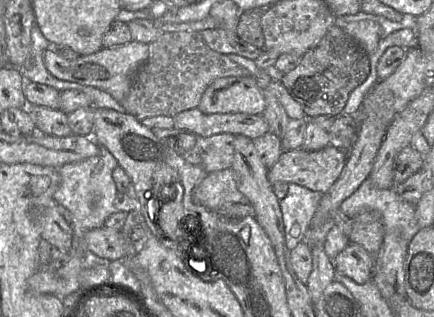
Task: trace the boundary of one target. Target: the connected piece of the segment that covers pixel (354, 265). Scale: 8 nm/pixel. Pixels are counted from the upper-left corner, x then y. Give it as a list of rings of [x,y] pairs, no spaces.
[[[350,243],[333,260],[338,274],[351,278],[358,284],[364,284],[373,279],[375,259],[365,248]]]

